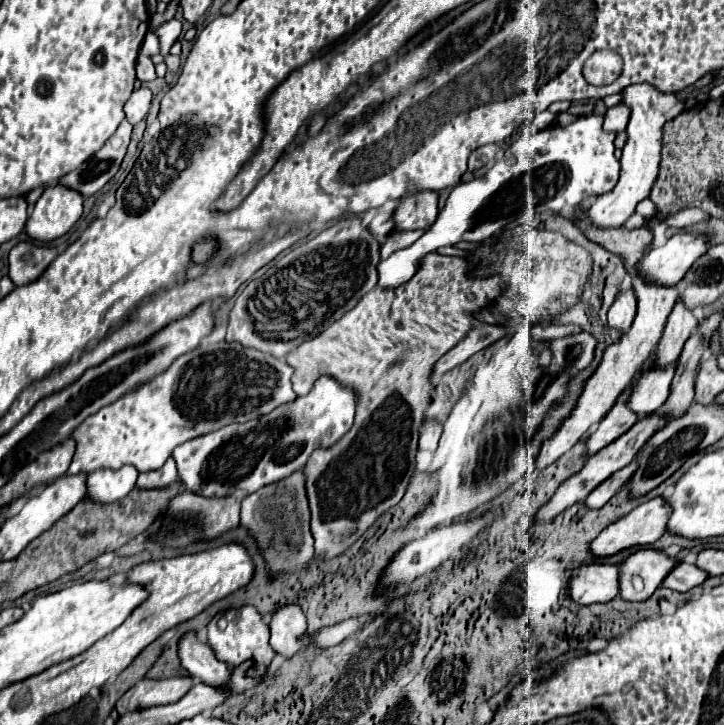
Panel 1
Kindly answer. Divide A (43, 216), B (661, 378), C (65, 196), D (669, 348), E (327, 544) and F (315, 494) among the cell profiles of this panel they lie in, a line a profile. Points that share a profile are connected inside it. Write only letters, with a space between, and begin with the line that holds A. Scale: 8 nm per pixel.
A C
B
D
E F

